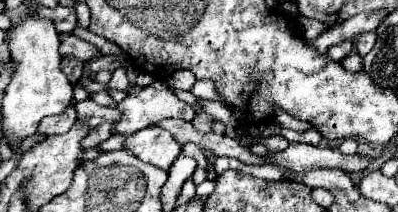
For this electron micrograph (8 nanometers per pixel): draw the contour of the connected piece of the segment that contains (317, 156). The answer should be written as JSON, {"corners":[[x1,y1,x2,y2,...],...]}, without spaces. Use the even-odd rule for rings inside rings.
{"corners":[[291,143,285,151,269,153,267,159,295,173,307,173,315,169,343,169,353,173,367,169,367,165,371,163,361,155,343,155,339,149,313,147,301,143]]}

